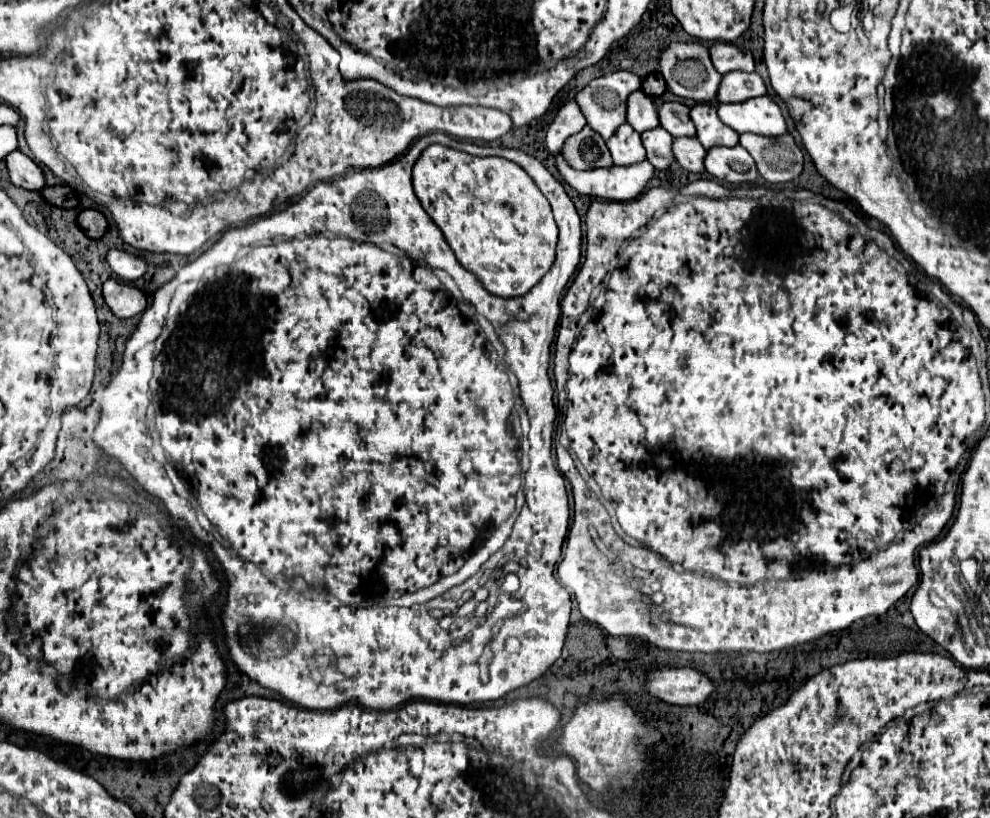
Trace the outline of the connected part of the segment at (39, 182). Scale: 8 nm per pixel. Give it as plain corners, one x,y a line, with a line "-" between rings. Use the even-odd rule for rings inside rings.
14,150
6,156
4,162
8,166
8,174
10,174
10,180
14,186
20,186
26,190
42,190
46,186
42,168
26,154

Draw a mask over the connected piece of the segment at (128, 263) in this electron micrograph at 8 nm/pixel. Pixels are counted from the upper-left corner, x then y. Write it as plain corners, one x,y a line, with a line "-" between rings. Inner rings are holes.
110,250
106,254
106,262
110,264
112,272
120,280
126,280
126,282
134,282
134,280
142,278
146,272
146,262
138,256
126,254
124,250

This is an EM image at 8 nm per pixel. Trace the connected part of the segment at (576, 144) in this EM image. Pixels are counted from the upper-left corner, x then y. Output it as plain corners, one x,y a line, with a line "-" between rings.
584,126
584,130
580,130
578,134
570,136
564,142
560,154
574,170
594,170
612,166
606,142
602,140
600,134
594,134
594,130
590,130
588,126

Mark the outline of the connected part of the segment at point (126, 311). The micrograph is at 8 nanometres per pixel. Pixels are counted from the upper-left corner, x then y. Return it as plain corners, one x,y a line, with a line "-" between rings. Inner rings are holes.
106,280
104,288
102,288
102,296
104,296
104,302
110,308
110,312
120,320
134,318
136,314
146,310
144,292
134,286
120,284
118,280

